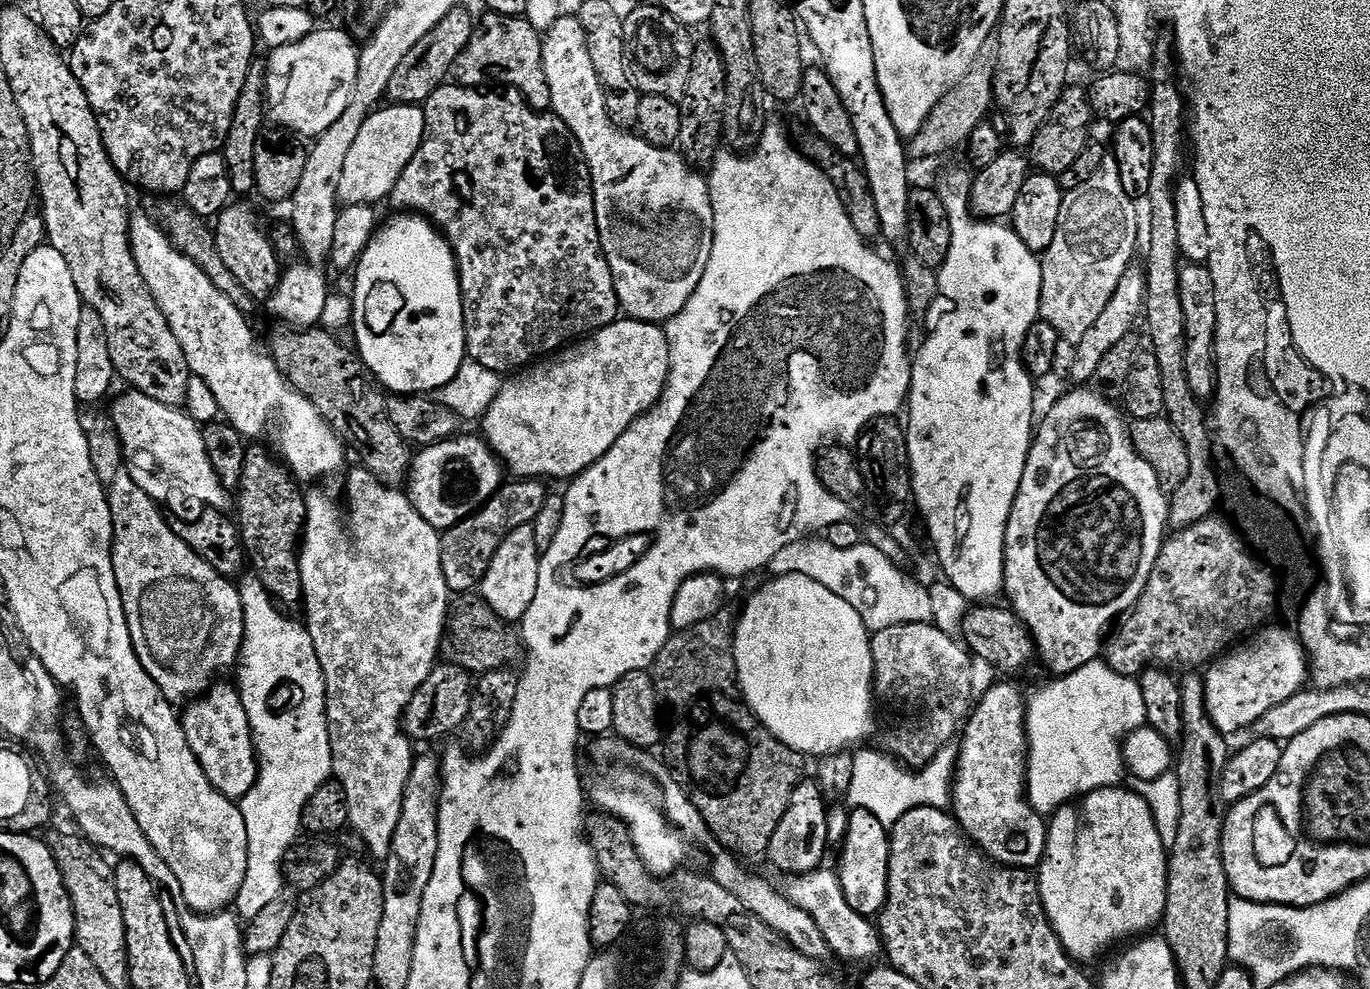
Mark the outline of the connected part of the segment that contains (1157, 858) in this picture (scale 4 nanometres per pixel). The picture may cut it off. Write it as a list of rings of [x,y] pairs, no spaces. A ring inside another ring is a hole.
[[[1124,786],[1099,788],[1096,792],[1087,793],[1080,803],[1059,808],[1051,817],[1048,853],[1040,861],[1038,883],[1048,921],[1052,923],[1065,952],[1088,950],[1100,958],[1107,948],[1114,947],[1119,940],[1131,941],[1143,937],[1151,933],[1148,931],[1155,924],[1157,927],[1163,921],[1168,901],[1170,848],[1162,842],[1162,834],[1158,834],[1150,806],[1146,806],[1134,790],[1128,789],[1127,792]]]

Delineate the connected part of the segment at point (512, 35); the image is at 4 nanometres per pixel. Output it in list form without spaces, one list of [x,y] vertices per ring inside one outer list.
[[[489,11],[479,17],[469,44],[462,50],[454,67],[455,83],[466,88],[493,85],[517,88],[528,105],[537,112],[549,111],[552,107],[550,86],[544,69],[544,42],[541,33],[524,16],[503,16]]]

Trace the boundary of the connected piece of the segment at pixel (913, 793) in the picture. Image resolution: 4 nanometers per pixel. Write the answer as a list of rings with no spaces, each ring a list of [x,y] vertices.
[[[955,747],[943,748],[933,760],[928,761],[925,768],[917,772],[901,766],[891,755],[883,755],[879,756],[876,752],[860,752],[851,757],[854,774],[846,800],[848,804],[852,803],[853,809],[866,810],[874,814],[878,822],[891,826],[898,822],[898,818],[902,818],[902,814],[915,808],[949,807],[958,755]]]

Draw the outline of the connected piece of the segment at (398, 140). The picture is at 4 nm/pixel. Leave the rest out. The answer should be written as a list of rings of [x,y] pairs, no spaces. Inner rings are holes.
[[[390,104],[384,107],[367,118],[346,156],[337,188],[337,201],[343,207],[365,207],[378,204],[382,199],[385,201],[421,145],[425,132],[423,109],[419,105]]]

